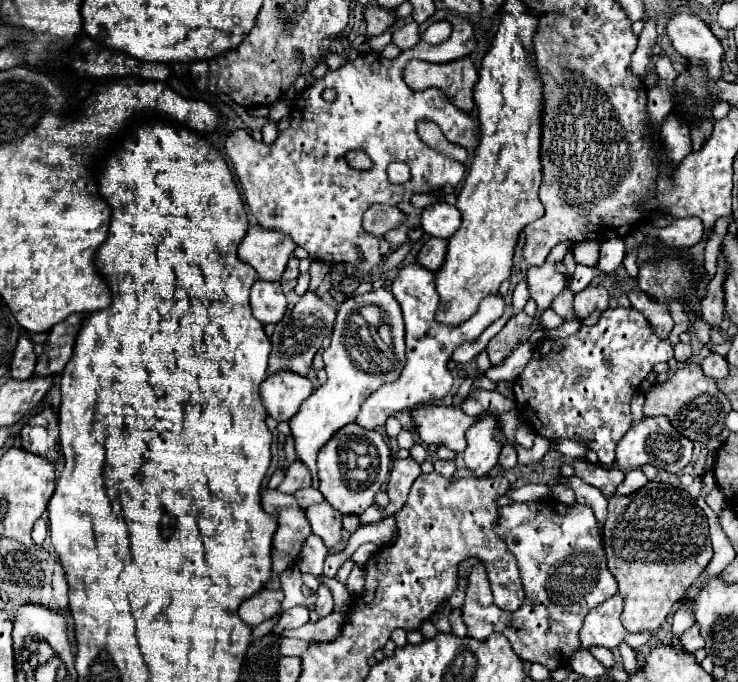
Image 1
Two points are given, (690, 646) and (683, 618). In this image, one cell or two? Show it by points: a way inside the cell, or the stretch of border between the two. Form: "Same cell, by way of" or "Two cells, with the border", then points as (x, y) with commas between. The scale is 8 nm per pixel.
Two cells, with the border (680, 638), (680, 636), (682, 636), (682, 634), (684, 634), (684, 632), (686, 632), (688, 628), (691, 628), (695, 623)

